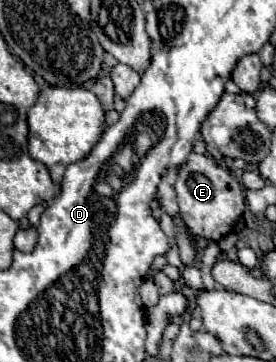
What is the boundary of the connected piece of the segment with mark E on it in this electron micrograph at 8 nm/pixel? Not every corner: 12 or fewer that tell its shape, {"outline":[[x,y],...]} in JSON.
{"outline":[[213,157],[179,169],[177,217],[221,241],[245,211],[239,181]]}

